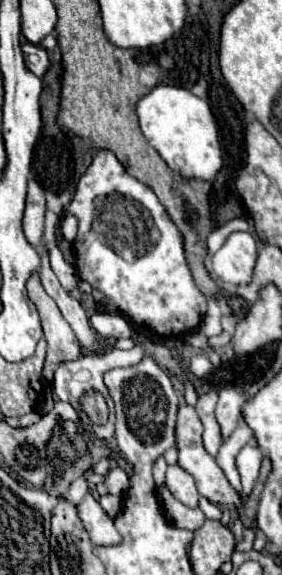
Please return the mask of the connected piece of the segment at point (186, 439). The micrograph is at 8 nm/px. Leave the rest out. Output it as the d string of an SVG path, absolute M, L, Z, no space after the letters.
M182 406L180 412L178 412L178 422L176 422L176 444L178 444L178 464L194 476L196 480L196 488L200 492L200 496L208 498L212 504L220 504L220 506L236 506L240 508L242 506L242 500L240 496L234 492L234 488L230 486L230 482L226 480L222 468L216 464L216 460L204 450L204 444L202 444L202 422L196 414L196 410L192 406Z

